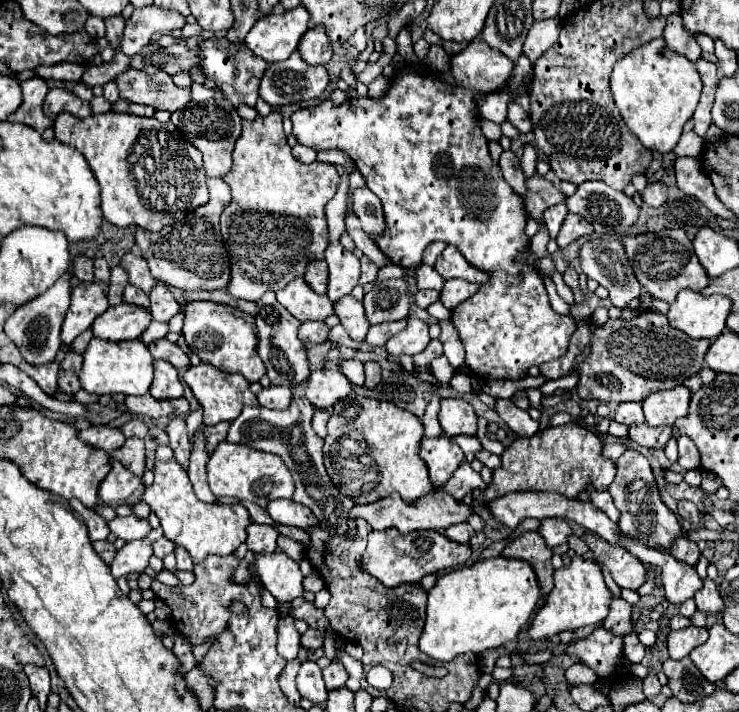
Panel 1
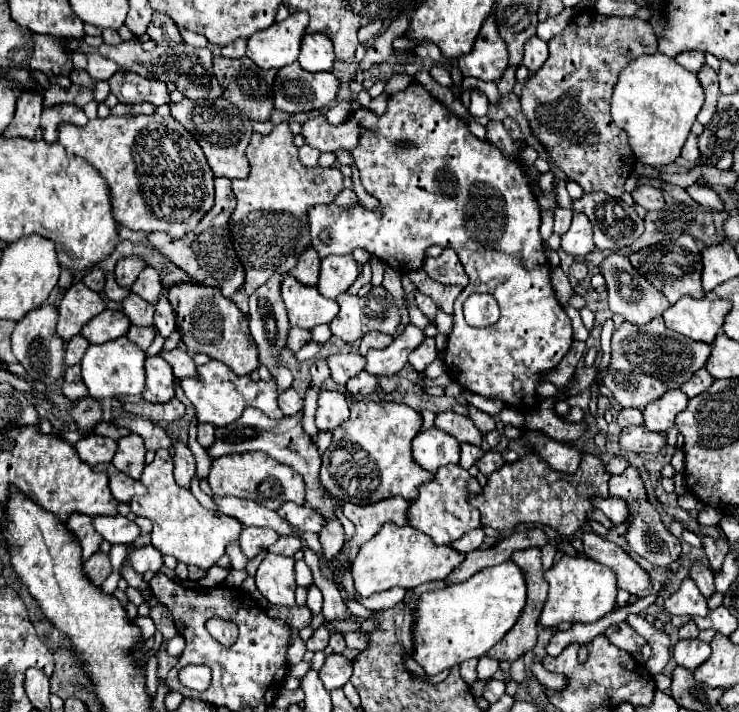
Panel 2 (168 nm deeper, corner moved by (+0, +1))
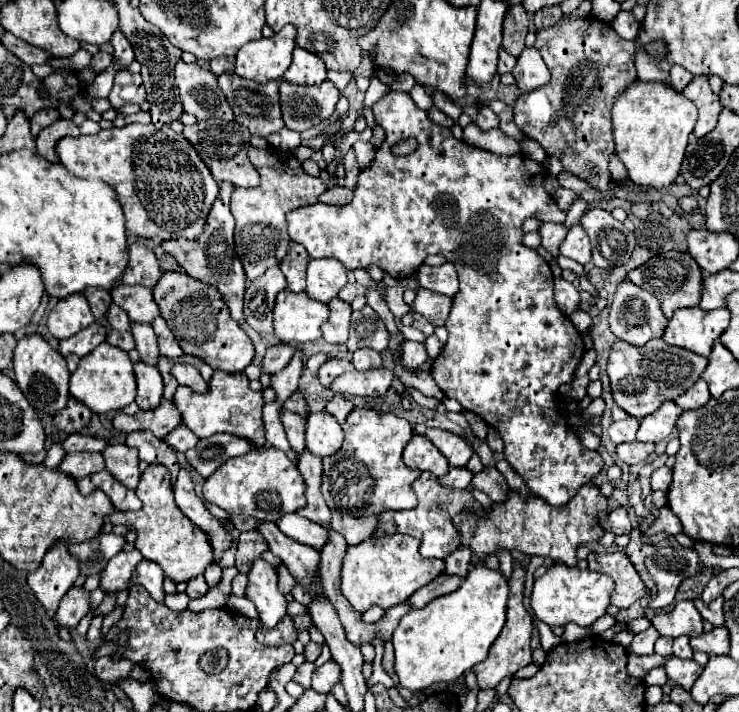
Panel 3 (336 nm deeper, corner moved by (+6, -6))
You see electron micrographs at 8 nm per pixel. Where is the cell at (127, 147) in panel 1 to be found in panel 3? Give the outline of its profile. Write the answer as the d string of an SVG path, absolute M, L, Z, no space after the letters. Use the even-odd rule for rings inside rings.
M132 122L122 128L100 130L98 134L92 136L78 136L78 138L66 136L56 144L56 152L66 170L72 172L74 176L98 178L114 188L126 216L126 230L140 238L160 238L160 240L196 238L202 232L212 202L218 196L218 182L212 180L212 174L208 172L206 164L200 160L198 152L182 134L176 134L170 126L156 128L154 124Z

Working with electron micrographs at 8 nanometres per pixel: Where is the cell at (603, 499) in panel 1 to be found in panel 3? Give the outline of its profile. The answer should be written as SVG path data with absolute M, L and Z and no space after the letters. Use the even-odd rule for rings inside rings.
M616 508L612 512L606 514L604 520L600 520L600 526L606 530L606 532L612 532L612 534L630 534L630 518L628 518L628 512L626 508Z

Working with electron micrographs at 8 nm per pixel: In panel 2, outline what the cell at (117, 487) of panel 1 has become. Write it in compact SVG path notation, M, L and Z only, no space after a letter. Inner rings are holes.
M112 463L108 465L106 473L108 473L110 489L112 489L112 495L114 495L116 501L120 501L120 503L128 503L136 493L138 493L138 495L144 495L144 493L146 493L146 487L144 487L140 481L122 475L122 471L114 469Z

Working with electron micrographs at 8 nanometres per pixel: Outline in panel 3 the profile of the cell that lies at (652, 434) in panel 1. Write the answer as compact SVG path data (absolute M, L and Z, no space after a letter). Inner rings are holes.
M628 442L628 444L616 446L618 460L622 460L628 466L644 462L652 452L654 452L654 444L650 442Z

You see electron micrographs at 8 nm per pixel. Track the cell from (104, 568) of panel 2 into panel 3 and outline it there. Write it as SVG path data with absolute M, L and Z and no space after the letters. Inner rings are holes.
M72 586L68 590L68 596L60 602L60 608L56 612L58 624L72 628L76 626L90 610L90 592L86 592L82 586Z

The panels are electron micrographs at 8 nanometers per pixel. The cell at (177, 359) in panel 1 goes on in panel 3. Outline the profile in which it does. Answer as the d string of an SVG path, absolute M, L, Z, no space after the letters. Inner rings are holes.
M174 364L172 366L172 376L178 380L178 384L192 388L194 392L204 392L208 388L208 384L204 382L204 378L200 376L200 372L194 366L188 364Z

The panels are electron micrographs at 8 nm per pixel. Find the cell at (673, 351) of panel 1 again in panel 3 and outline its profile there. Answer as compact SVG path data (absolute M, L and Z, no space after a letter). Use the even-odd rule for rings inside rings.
M662 338L650 340L644 346L632 346L628 342L616 340L612 344L606 372L610 378L610 388L616 406L640 420L658 410L662 402L676 400L682 392L686 392L700 378L706 364L708 358L696 356L684 348L670 346Z

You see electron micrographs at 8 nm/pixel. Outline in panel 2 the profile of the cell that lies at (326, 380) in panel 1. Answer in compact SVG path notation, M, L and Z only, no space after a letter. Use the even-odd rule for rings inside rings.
M322 391L318 397L318 411L316 411L316 427L318 431L332 433L338 425L350 417L350 403L344 393L340 391Z

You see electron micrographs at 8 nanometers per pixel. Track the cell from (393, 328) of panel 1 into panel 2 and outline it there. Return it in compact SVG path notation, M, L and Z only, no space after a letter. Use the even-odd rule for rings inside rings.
M366 333L362 339L360 339L360 349L358 353L360 355L366 355L370 349L384 349L392 343L392 337L390 335L384 335L384 333Z

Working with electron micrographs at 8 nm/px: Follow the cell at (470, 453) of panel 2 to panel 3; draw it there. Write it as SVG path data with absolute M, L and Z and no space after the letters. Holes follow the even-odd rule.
M450 468L450 472L440 478L442 484L454 486L454 488L466 488L470 480L472 480L472 472L468 468Z

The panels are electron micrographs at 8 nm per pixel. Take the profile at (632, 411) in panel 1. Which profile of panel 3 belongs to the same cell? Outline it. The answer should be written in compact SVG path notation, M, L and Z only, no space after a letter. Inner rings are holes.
M628 416L620 422L612 422L608 434L610 434L610 440L614 444L622 444L622 442L632 442L636 440L636 432L638 432L638 420Z

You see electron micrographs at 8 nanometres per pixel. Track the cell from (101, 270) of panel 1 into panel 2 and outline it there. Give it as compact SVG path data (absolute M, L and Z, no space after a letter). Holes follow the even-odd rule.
M106 273L106 287L104 287L104 295L110 299L110 301L124 301L126 295L130 293L130 289L124 289L116 283L114 275L112 273Z

